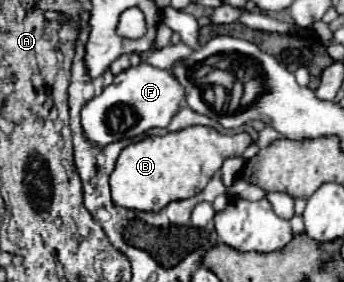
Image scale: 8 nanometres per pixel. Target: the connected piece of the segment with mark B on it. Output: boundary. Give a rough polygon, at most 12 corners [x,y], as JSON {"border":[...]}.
{"border":[[208,126],[126,146],[112,200],[156,212],[196,196],[248,132]]}

